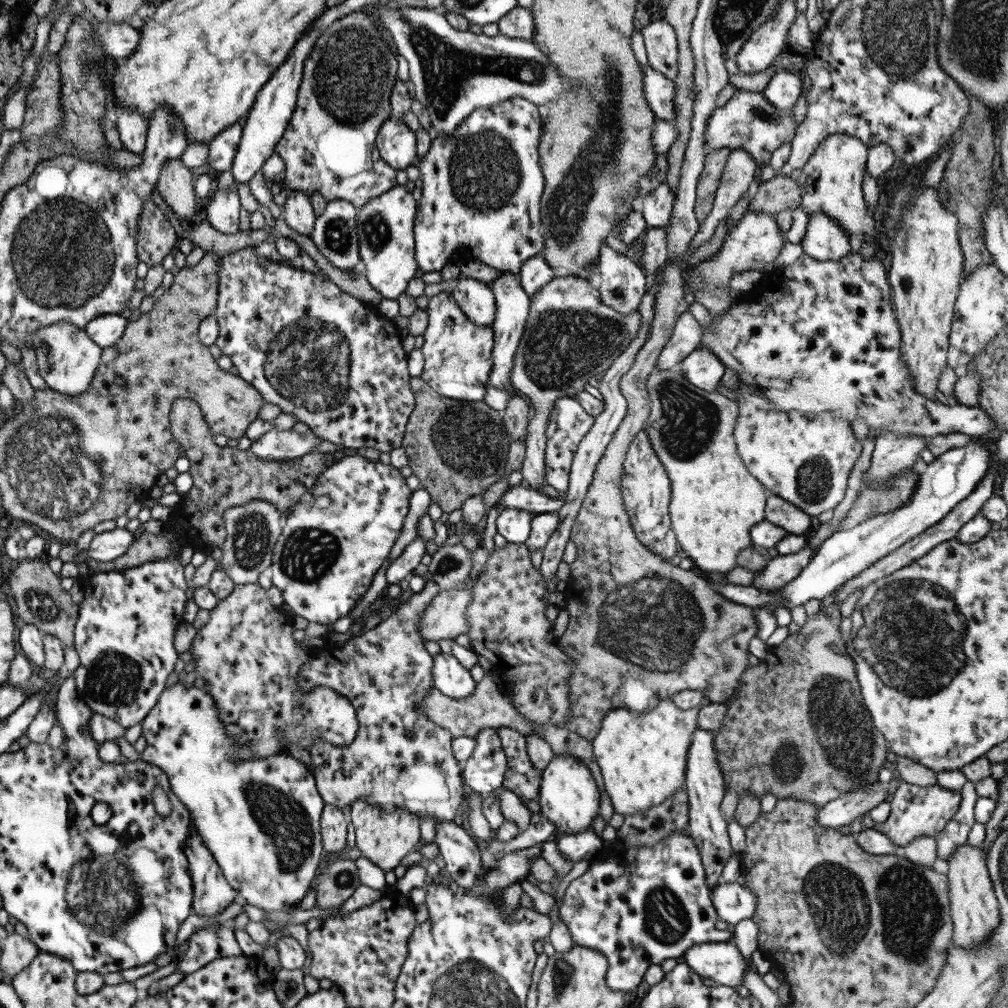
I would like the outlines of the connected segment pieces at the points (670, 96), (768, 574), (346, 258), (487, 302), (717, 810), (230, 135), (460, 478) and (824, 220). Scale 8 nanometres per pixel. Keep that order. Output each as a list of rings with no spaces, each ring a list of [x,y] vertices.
[[[641,66],[642,93],[650,110],[658,119],[674,120],[674,81],[666,79],[650,66]]]
[[[807,544],[797,554],[778,555],[773,559],[769,558],[765,570],[754,578],[751,587],[760,591],[776,591],[786,587],[786,584],[789,584],[802,573],[812,558]]]
[[[348,200],[327,202],[326,210],[316,216],[309,235],[326,260],[342,271],[360,262],[358,248],[358,209]]]
[[[459,278],[451,292],[461,312],[476,326],[492,326],[496,303],[490,283],[474,278]]]
[[[696,723],[696,730],[692,736],[692,744],[688,750],[688,762],[686,762],[685,792],[688,795],[689,822],[688,835],[692,836],[700,856],[706,876],[706,884],[712,888],[724,883],[722,870],[730,856],[733,855],[727,826],[729,822],[721,811],[721,802],[727,792],[724,776],[720,764],[718,764],[718,752],[714,748],[714,732],[700,728]]]
[[[244,120],[230,125],[230,128],[222,130],[218,136],[208,143],[208,159],[206,160],[207,173],[213,177],[232,169],[234,156],[242,136]]]
[[[420,376],[410,378],[415,406],[406,425],[402,446],[405,448],[412,474],[419,478],[420,486],[428,491],[444,514],[460,509],[472,495],[484,494],[489,486],[498,482],[506,472],[506,459],[512,439],[506,432],[502,413],[484,401],[456,400],[440,396]]]
[[[824,212],[810,213],[806,235],[800,242],[806,256],[828,262],[828,260],[842,260],[856,251],[856,244],[850,235],[838,225],[836,219]]]

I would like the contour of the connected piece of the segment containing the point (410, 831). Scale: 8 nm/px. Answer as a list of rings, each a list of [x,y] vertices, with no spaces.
[[[362,798],[350,806],[350,822],[354,826],[355,846],[361,856],[380,866],[384,872],[401,870],[402,858],[416,850],[421,839],[420,819],[402,808],[394,808],[392,812],[384,812],[378,806],[368,804]]]

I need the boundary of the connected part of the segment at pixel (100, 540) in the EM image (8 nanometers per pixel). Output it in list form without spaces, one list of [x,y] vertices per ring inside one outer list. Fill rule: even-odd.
[[[126,528],[96,534],[87,549],[87,556],[97,562],[110,563],[123,556],[133,544],[137,533],[132,533]]]

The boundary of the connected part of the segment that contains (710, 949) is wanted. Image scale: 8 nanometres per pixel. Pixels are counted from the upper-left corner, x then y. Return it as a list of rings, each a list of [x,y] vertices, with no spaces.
[[[731,940],[694,944],[692,948],[684,952],[684,960],[691,970],[698,973],[701,978],[710,978],[714,982],[713,987],[726,986],[734,989],[744,985],[744,974],[750,966],[750,961],[746,961],[744,953],[740,952],[738,945],[734,945]]]

